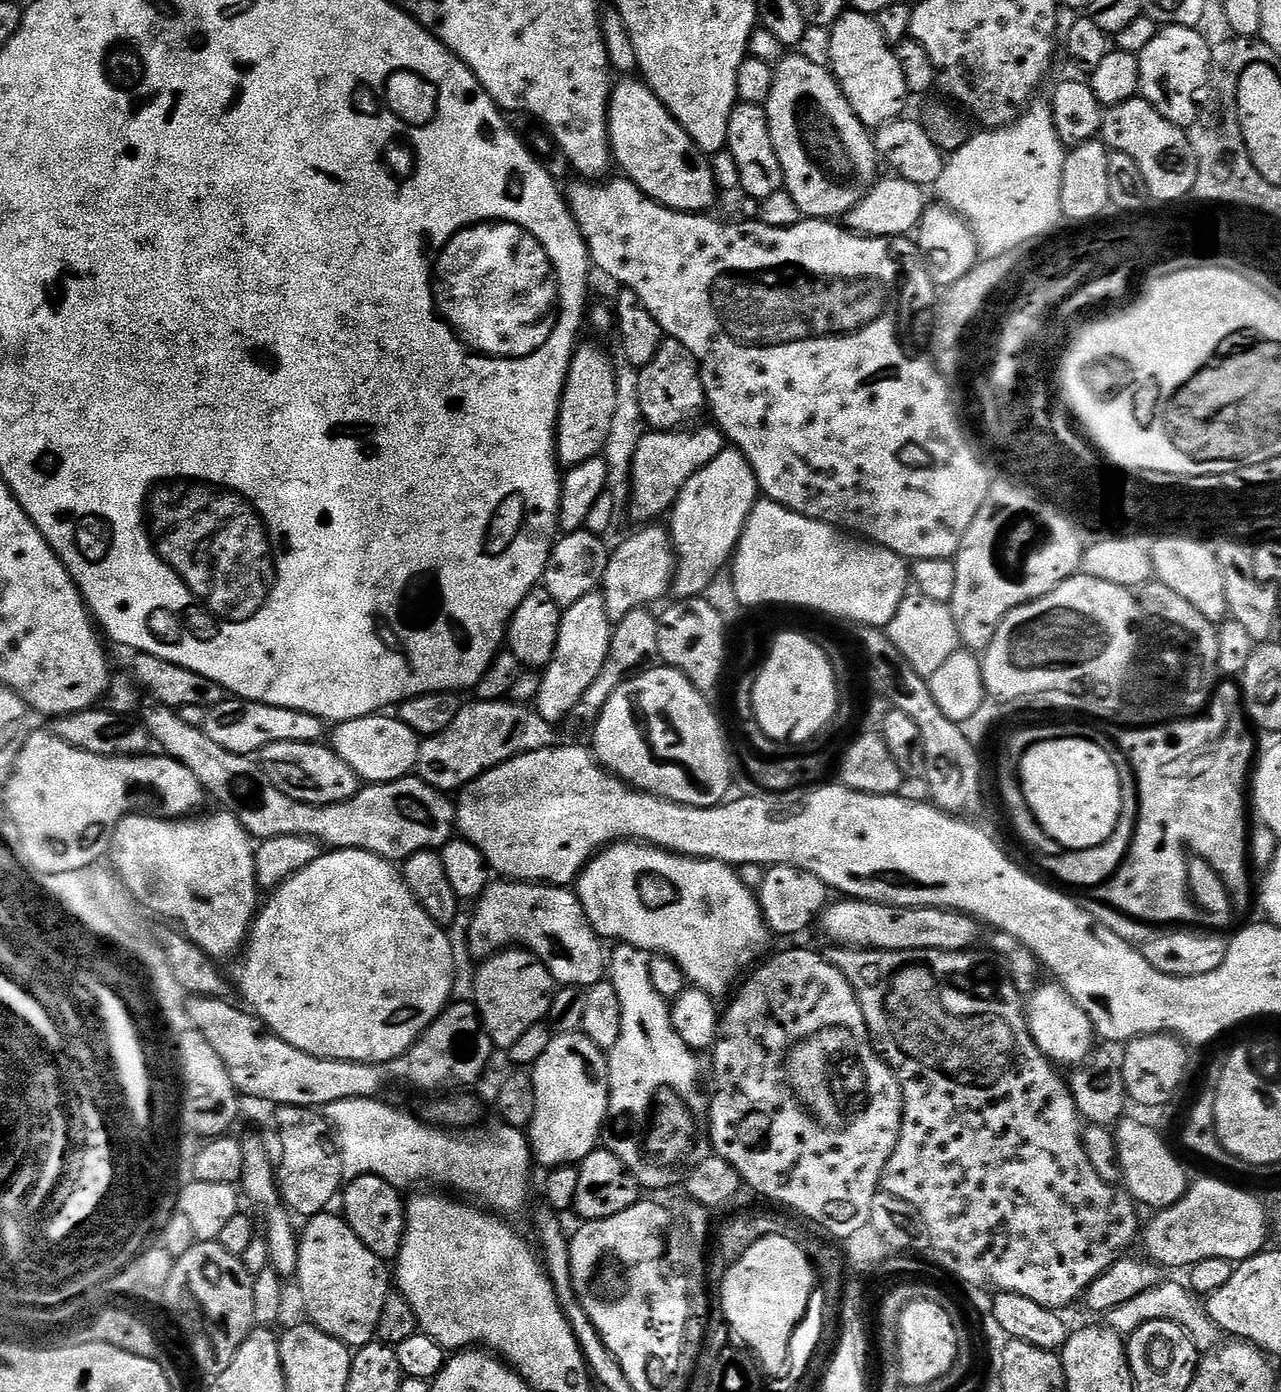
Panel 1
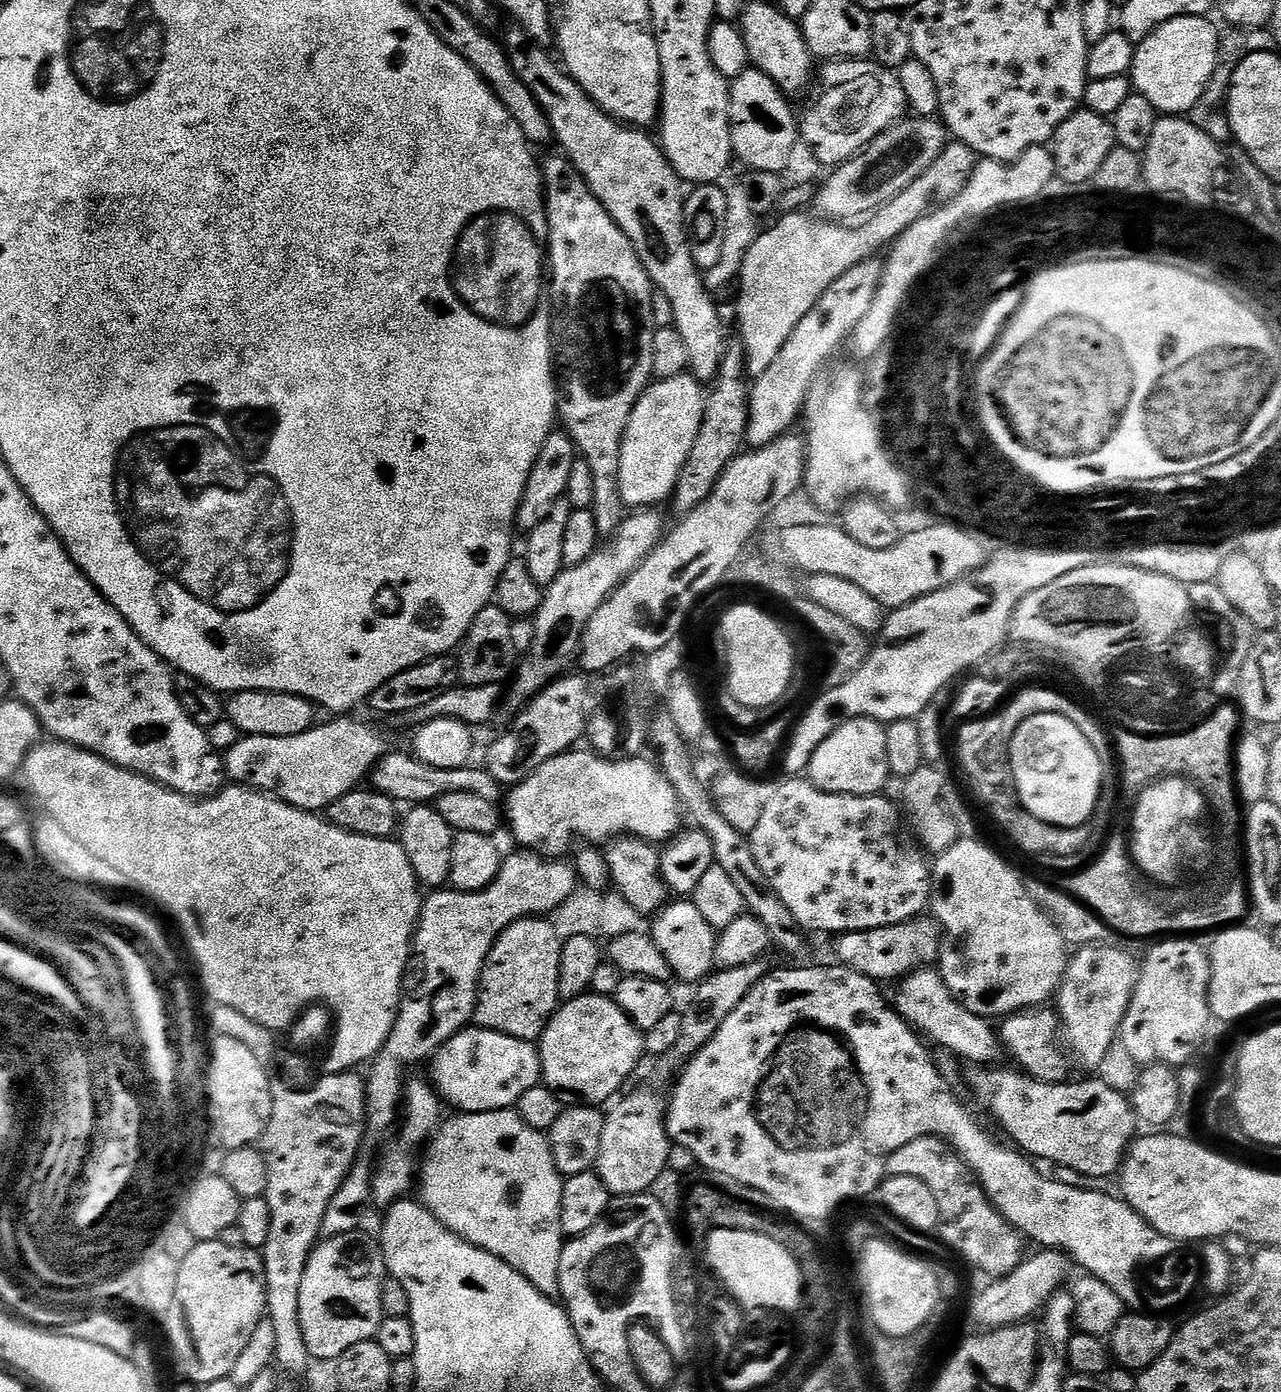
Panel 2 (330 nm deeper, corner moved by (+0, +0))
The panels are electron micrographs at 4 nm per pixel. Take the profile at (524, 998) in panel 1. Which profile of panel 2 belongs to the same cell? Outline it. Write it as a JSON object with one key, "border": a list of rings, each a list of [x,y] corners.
{"border":[[[551,919],[515,920],[494,942],[480,975],[475,1027],[489,1028],[519,1040],[539,1041],[558,1005],[562,941]]]}

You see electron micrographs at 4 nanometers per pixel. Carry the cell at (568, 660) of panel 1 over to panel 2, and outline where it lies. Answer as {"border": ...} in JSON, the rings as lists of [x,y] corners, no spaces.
{"border":[[[691,374],[675,376],[666,380],[656,380],[645,387],[640,401],[628,419],[624,441],[620,447],[618,462],[618,490],[622,494],[622,502],[628,510],[652,510],[663,502],[671,501],[676,483],[682,474],[682,466],[686,466],[686,458],[690,458],[690,450],[694,446],[694,438],[698,438],[698,430],[704,421],[704,405],[706,392],[701,381]]]}

